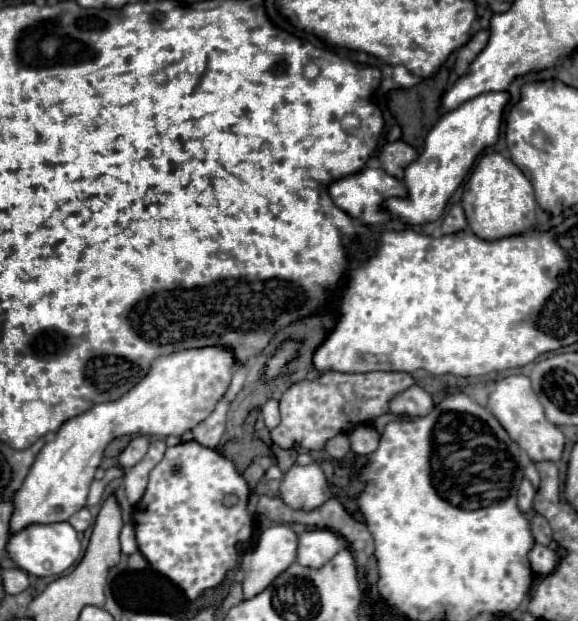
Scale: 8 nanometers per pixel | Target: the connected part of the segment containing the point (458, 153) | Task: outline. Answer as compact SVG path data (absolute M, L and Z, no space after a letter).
M488 92L464 102L460 108L452 112L442 114L442 118L426 136L422 154L416 158L416 162L408 164L408 170L404 170L404 186L408 192L406 198L388 198L382 202L382 208L388 214L398 216L404 224L418 226L438 220L454 190L468 176L476 156L486 146L496 144L500 134L502 112L508 98L508 92Z

